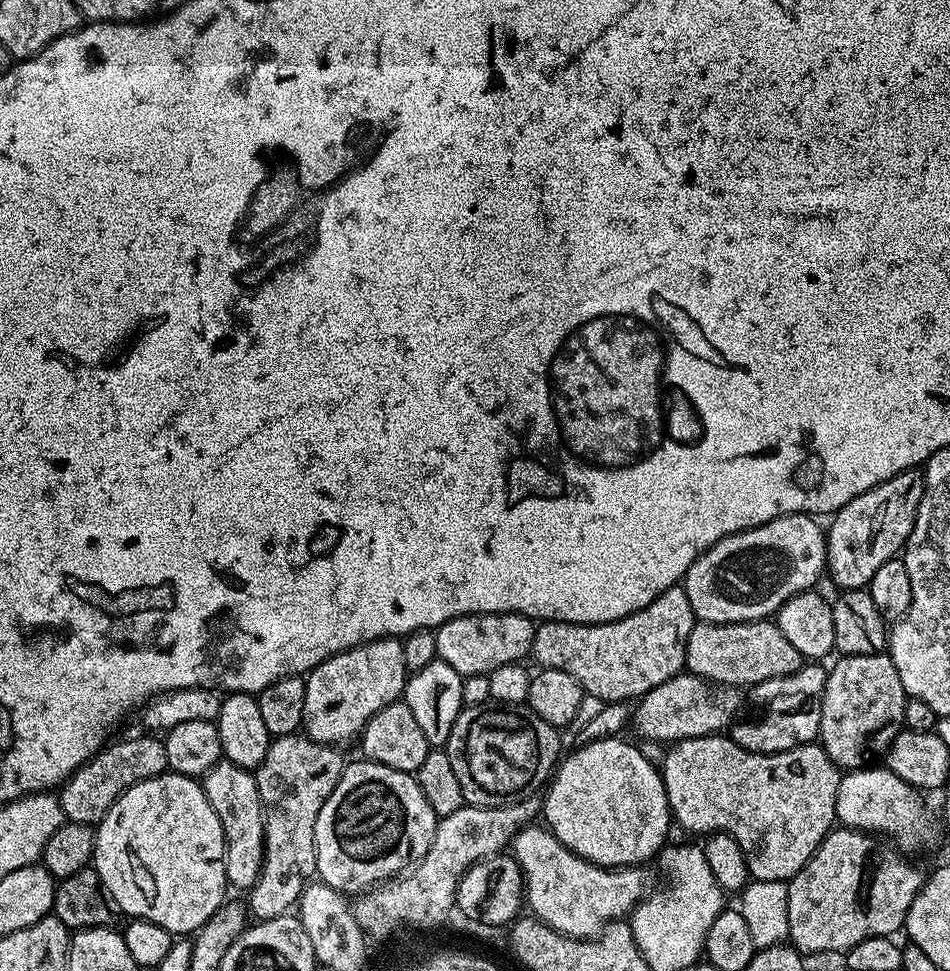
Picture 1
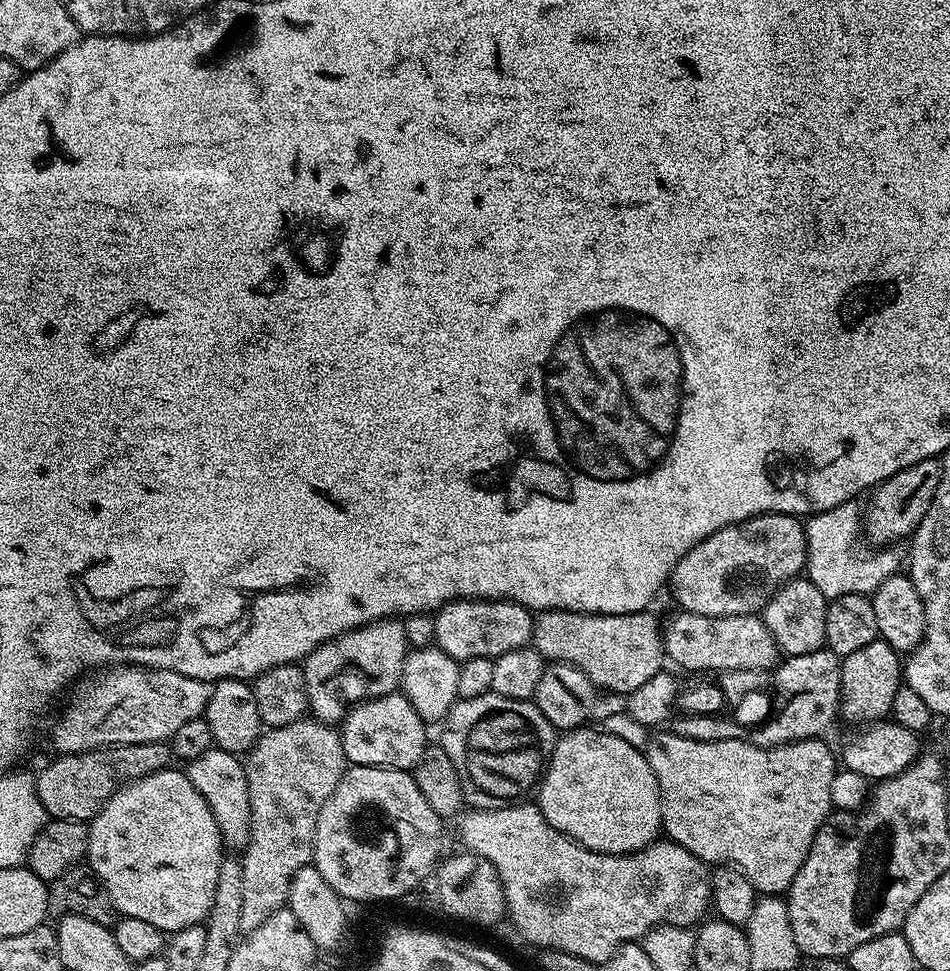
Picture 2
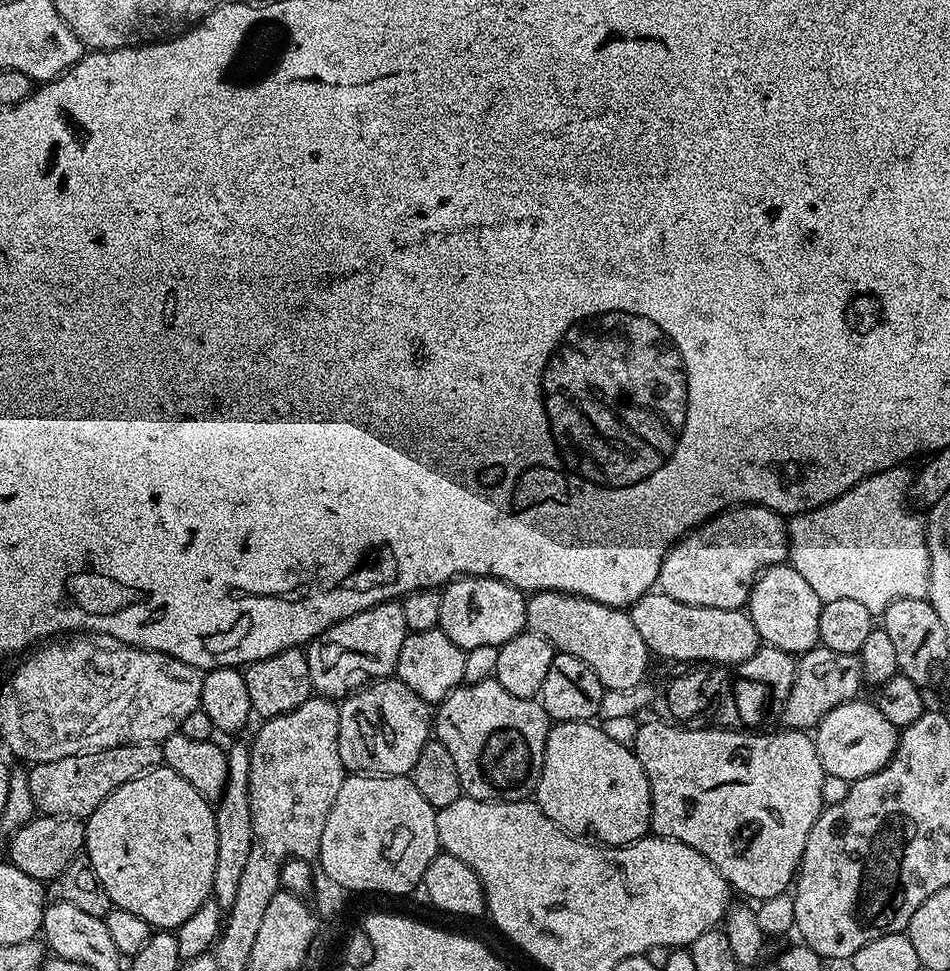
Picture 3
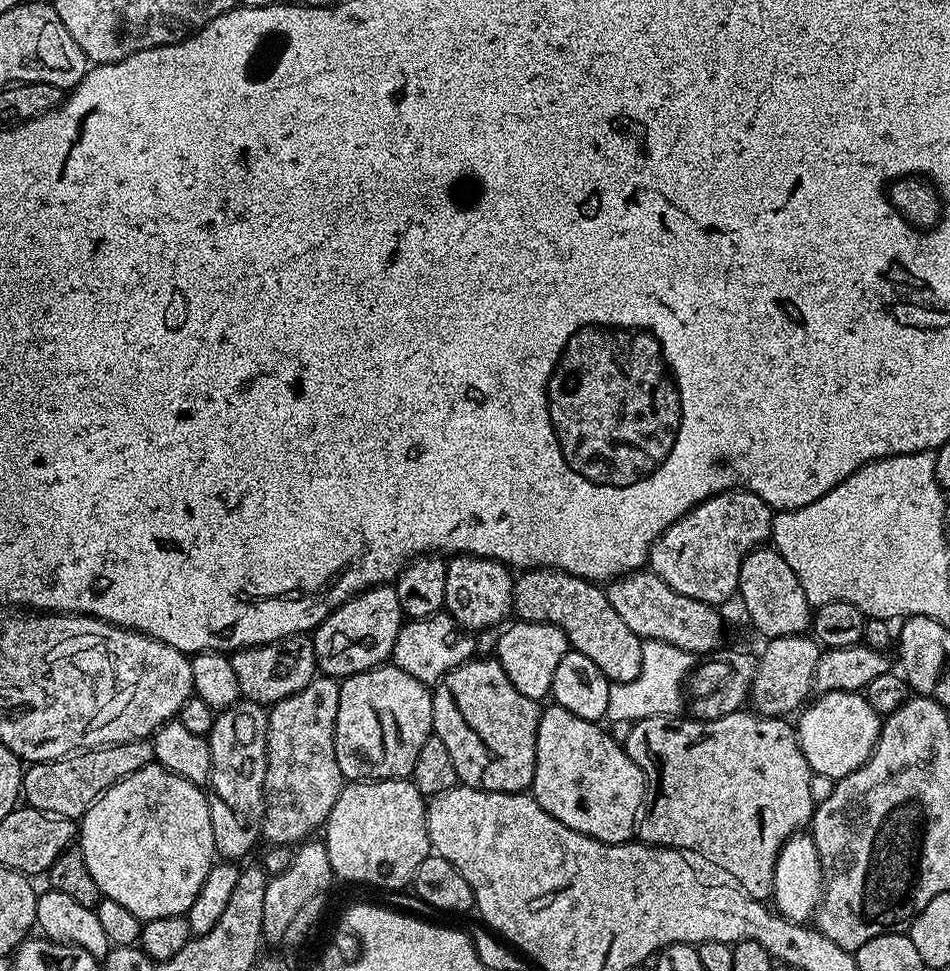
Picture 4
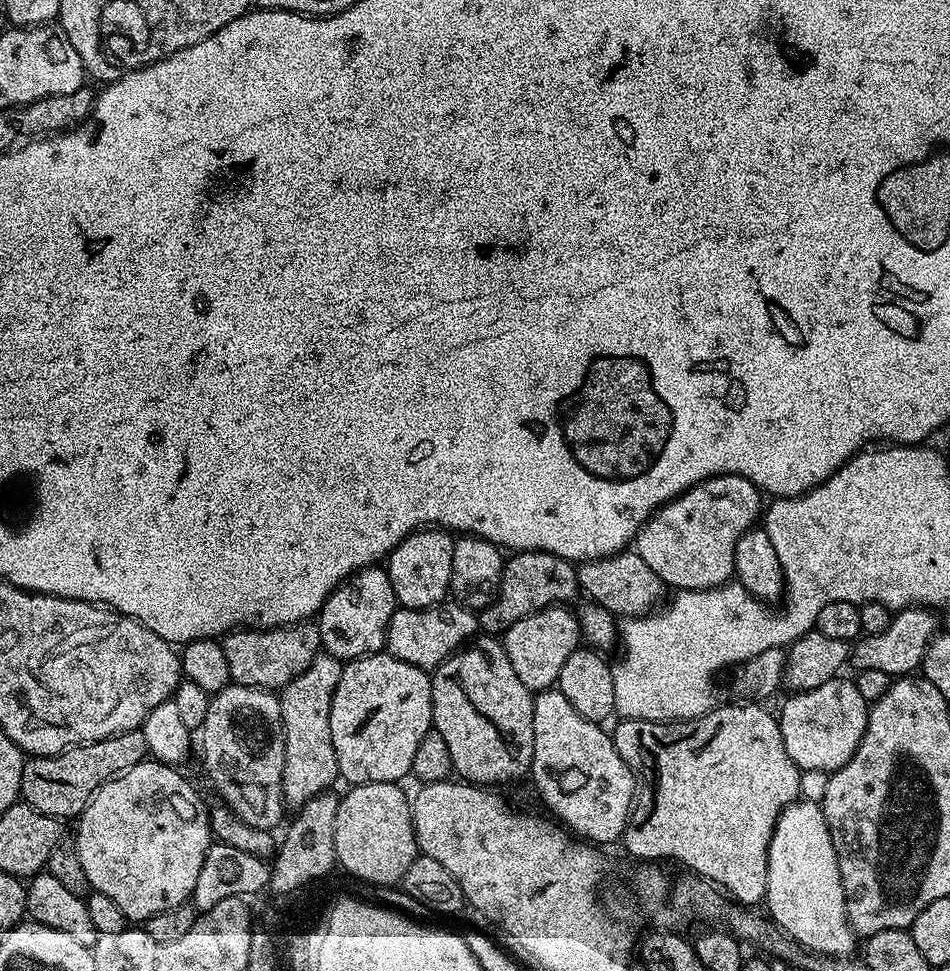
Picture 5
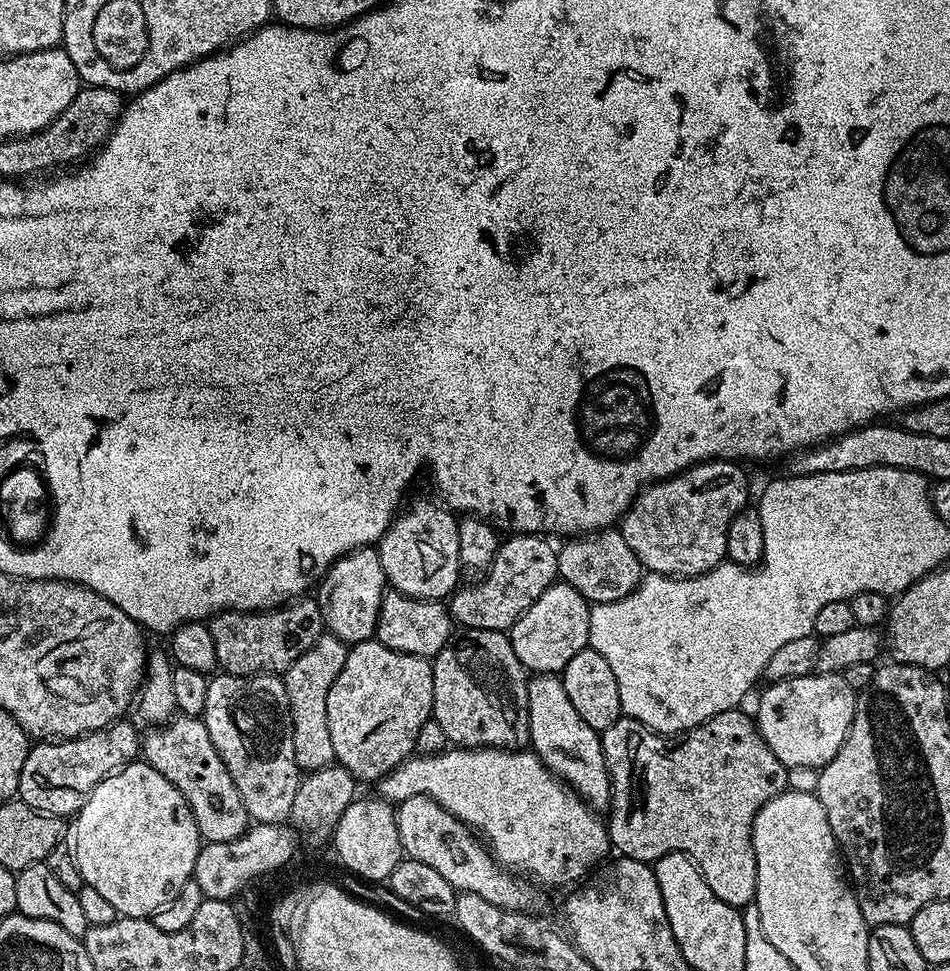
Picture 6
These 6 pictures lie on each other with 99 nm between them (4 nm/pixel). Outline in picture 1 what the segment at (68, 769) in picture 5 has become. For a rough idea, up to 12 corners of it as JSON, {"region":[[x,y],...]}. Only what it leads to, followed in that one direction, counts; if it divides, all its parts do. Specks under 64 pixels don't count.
{"region":[[156,734],[105,743],[59,785],[65,821],[95,826],[169,771]]}

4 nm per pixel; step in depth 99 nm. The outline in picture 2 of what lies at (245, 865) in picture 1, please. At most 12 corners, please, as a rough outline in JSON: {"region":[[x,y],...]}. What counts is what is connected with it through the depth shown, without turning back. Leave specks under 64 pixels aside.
{"region":[[213,746],[187,761],[225,849],[250,838],[250,786],[237,753]]}

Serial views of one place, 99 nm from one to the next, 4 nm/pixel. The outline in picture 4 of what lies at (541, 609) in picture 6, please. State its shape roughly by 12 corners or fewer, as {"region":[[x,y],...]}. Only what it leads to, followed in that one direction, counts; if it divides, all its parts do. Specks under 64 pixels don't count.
{"region":[[522,619],[497,638],[494,659],[518,694],[551,693],[570,650],[553,624]]}

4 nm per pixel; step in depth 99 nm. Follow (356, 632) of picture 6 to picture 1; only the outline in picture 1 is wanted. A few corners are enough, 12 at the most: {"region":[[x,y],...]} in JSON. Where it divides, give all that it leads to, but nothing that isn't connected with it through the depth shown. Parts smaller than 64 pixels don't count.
{"region":[[399,639],[307,673],[303,735],[341,746],[404,695]]}

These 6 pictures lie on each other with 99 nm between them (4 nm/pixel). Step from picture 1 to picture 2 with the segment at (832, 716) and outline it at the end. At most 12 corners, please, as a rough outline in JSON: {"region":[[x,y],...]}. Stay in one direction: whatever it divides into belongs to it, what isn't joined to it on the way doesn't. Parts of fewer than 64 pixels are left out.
{"region":[[878,638],[841,659],[839,715],[891,713],[901,653]]}

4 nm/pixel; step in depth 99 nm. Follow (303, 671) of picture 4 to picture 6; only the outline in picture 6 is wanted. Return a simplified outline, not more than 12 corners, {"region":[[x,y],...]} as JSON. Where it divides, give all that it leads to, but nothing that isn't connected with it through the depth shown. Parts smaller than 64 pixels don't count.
{"region":[[315,598],[207,621],[219,671],[283,674],[326,632]]}

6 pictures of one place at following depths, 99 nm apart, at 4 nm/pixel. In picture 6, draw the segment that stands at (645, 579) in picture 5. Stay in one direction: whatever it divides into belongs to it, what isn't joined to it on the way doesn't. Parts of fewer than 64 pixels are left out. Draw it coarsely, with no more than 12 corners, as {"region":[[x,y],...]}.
{"region":[[619,530],[565,539],[559,579],[589,605],[618,602],[646,575]]}

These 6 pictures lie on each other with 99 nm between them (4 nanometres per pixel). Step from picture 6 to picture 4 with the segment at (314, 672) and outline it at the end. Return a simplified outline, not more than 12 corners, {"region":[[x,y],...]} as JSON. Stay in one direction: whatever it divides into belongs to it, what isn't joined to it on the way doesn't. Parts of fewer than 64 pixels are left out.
{"region":[[340,680],[268,712],[263,839],[319,833],[345,786]]}

